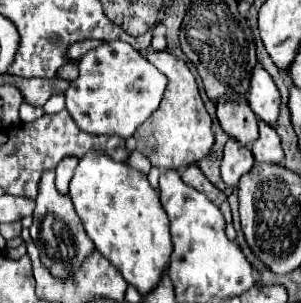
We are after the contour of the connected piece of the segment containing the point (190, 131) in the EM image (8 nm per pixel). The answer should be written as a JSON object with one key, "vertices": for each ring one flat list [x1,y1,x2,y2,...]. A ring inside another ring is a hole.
{"vertices":[[150,49,148,61,166,75,168,85,162,97,160,107,152,113,152,117,142,123,136,133,140,139,136,139,136,149,148,157,152,167,162,169,174,169,178,171,180,167,188,167,204,159,212,145,214,145,214,131,212,131,212,119,208,111,204,109,204,101,200,97,196,79,188,65,182,59,176,59,174,55,166,51,154,51]]}

